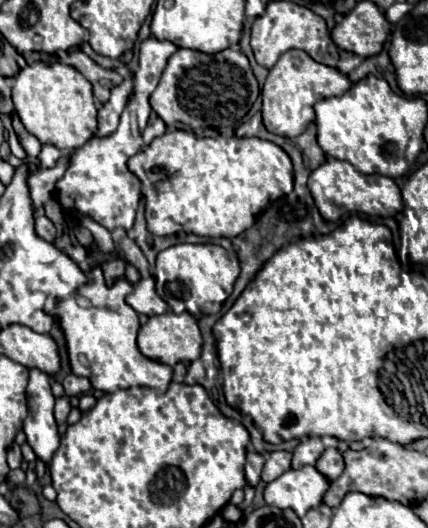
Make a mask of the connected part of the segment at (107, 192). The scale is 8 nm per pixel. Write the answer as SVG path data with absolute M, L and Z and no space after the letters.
M154 36L142 42L138 56L138 70L134 72L134 92L120 116L120 126L112 134L102 138L92 138L82 148L72 150L64 176L54 184L54 198L60 202L64 212L88 216L94 222L108 228L110 232L116 228L124 230L132 228L140 202L140 180L128 170L128 158L134 156L144 146L142 130L148 124L148 116L152 112L148 96L154 92L156 84L160 82L162 70L174 52L176 46L172 42L162 42L156 40Z

